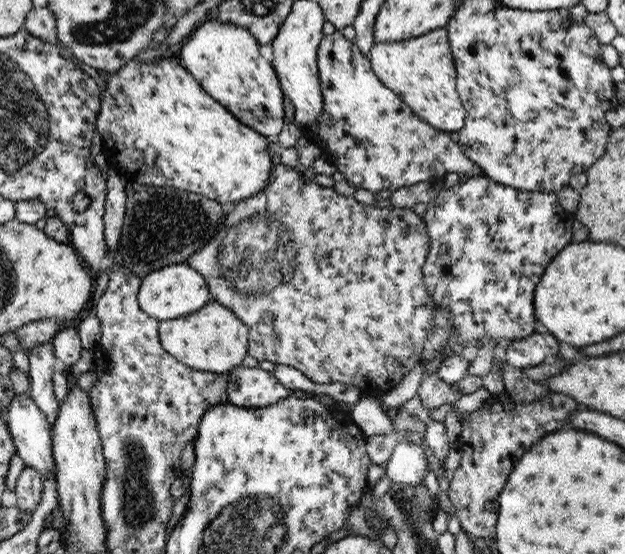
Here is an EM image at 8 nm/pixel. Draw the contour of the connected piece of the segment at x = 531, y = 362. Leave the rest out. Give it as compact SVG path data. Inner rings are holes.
M539 324L534 334L526 338L512 340L506 350L504 360L512 366L527 369L557 358L560 355L558 340L552 334L544 332L542 326Z

